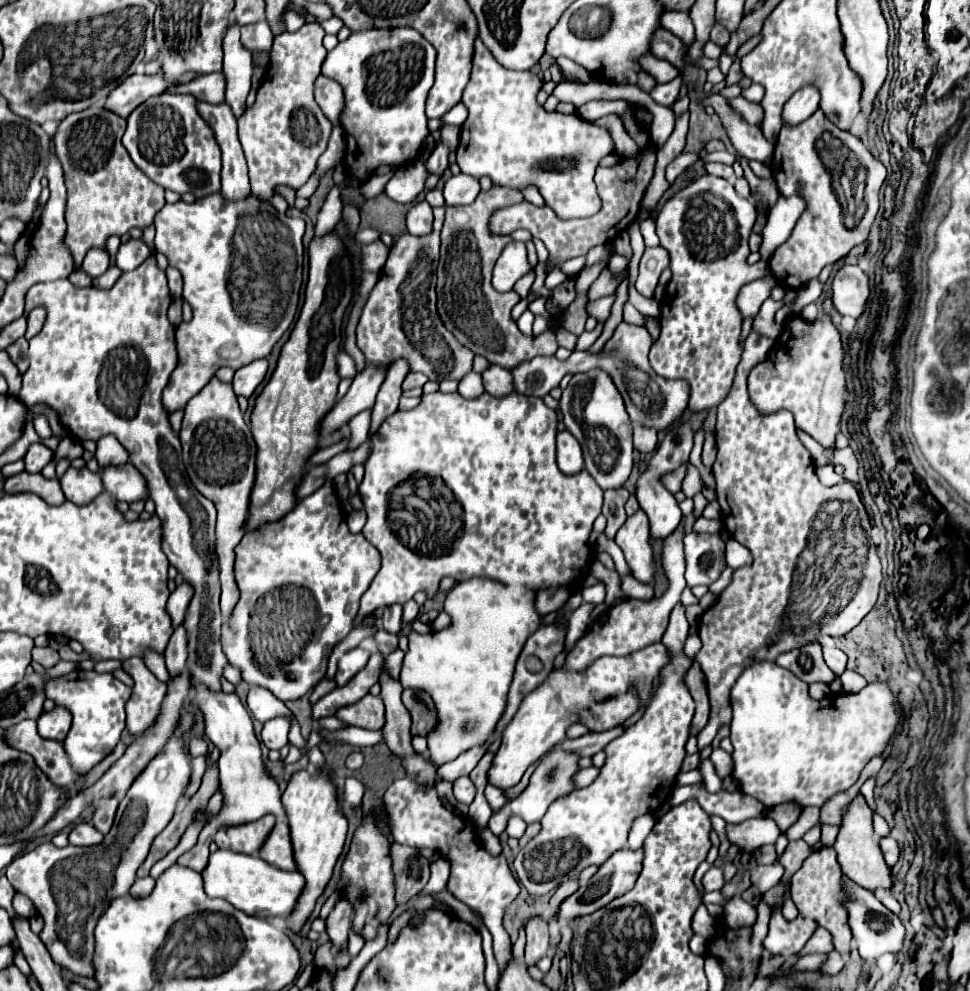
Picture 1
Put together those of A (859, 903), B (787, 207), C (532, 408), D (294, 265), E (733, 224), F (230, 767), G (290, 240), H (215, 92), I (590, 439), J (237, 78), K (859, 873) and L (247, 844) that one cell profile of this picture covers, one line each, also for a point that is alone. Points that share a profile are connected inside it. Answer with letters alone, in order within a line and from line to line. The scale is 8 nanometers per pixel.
A
B
C
D G
E
F
H
I
J
K
L

